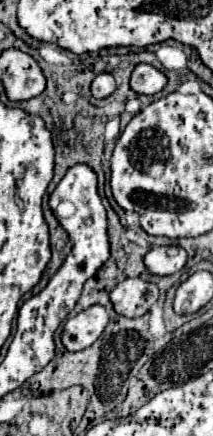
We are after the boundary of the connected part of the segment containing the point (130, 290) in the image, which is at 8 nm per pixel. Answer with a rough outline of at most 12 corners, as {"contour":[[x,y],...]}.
{"contour":[[124,279],[110,293],[114,311],[144,315],[158,299],[158,287]]}

